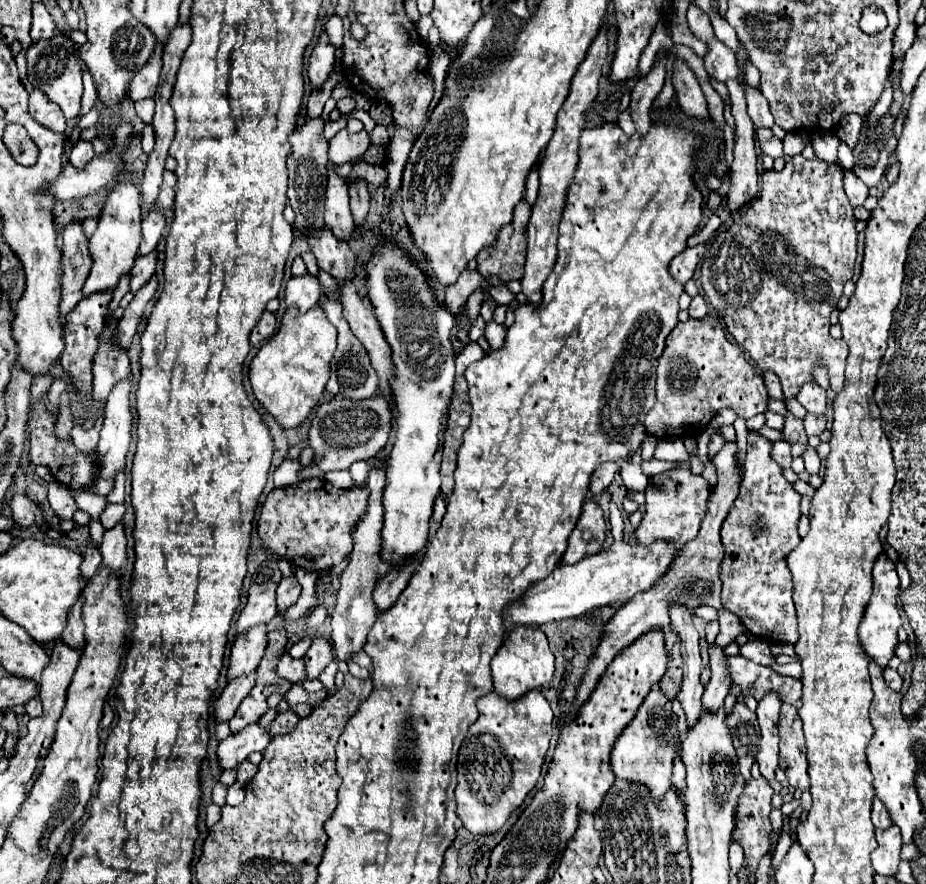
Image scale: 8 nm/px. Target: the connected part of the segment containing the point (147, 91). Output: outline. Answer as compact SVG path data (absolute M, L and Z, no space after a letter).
M156 47L148 63L128 81L128 91L126 95L132 101L140 101L146 97L156 95L158 79L160 79L160 69L162 69L162 47Z

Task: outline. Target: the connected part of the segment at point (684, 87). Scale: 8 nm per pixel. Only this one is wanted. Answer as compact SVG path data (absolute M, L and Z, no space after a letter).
M676 59L676 63L674 63L672 83L674 83L676 95L678 95L678 101L680 101L680 109L684 111L684 115L708 121L710 113L708 113L704 93L698 85L694 73L690 71L690 67L682 59Z

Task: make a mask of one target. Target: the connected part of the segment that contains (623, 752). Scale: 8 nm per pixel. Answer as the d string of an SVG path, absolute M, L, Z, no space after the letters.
M652 687L648 697L644 697L644 703L638 707L632 723L624 727L620 733L620 739L616 739L616 747L612 747L610 755L610 767L616 777L638 781L646 785L652 791L654 799L660 799L670 787L672 787L672 759L676 753L676 715L672 713L672 701L664 697L664 693L658 687Z

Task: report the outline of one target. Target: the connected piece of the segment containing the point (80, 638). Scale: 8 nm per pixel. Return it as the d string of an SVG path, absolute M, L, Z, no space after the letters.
M80 599L80 601L74 605L74 609L70 611L68 625L66 625L64 633L62 633L62 641L64 641L68 647L76 649L78 653L82 653L82 649L84 649L84 623L82 623L82 619L80 619L82 601L84 601L84 599Z

